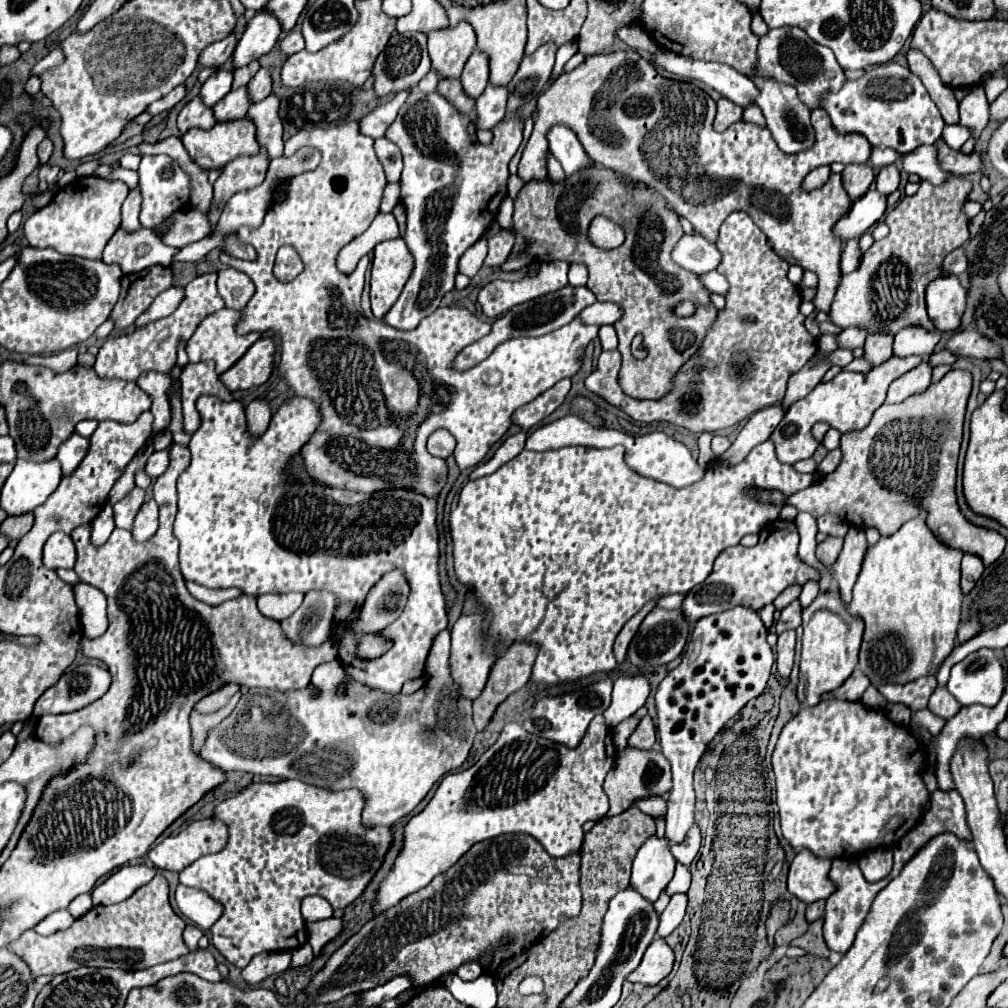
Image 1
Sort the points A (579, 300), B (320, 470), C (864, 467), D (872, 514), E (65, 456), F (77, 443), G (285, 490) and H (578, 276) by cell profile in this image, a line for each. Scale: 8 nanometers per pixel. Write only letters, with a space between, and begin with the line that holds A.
A
B
C D
E F
G
H

